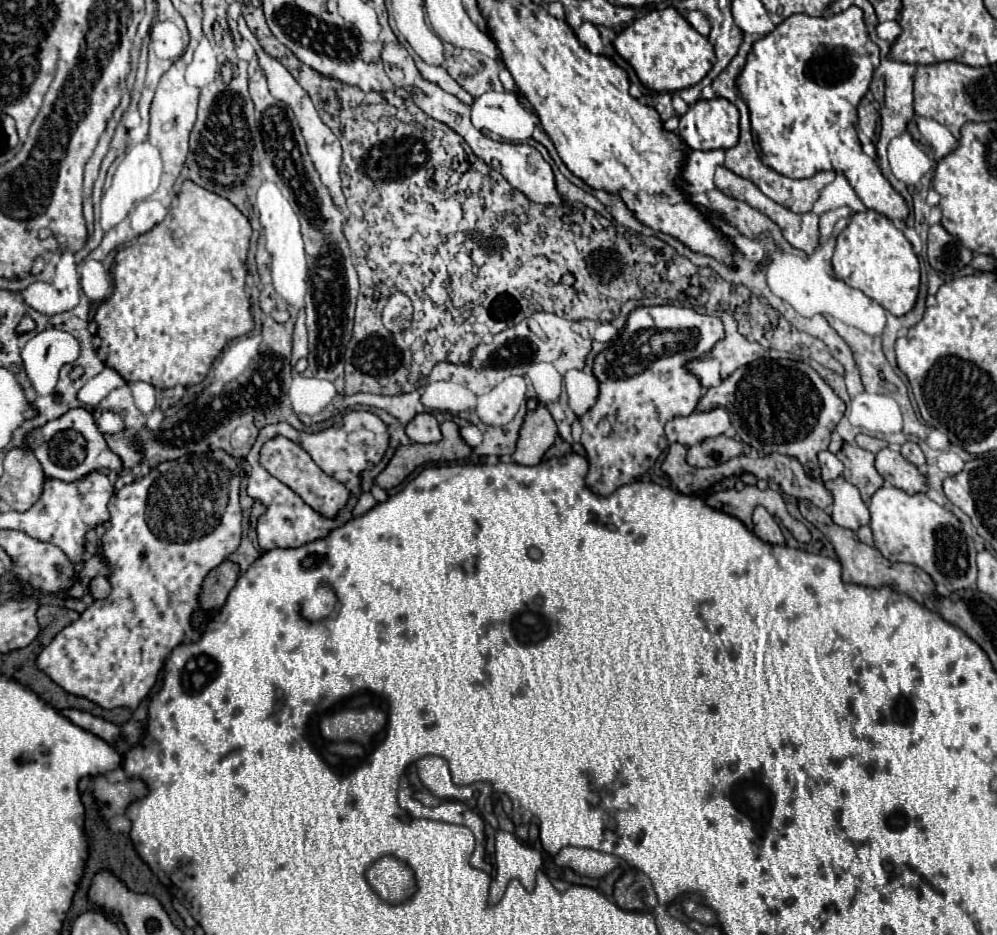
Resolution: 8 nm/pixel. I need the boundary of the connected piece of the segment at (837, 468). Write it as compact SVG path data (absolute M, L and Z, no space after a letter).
M820 451L818 453L818 459L820 459L820 471L822 471L822 479L824 481L830 481L830 479L836 479L842 475L844 471L844 465L842 461L830 453L830 451Z

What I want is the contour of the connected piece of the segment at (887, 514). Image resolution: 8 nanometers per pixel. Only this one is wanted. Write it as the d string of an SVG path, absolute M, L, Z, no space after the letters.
M892 485L880 487L872 495L868 509L874 545L886 559L920 567L932 575L934 583L946 585L948 591L968 589L976 583L976 549L972 541L964 539L954 513L942 509L924 493L908 495Z

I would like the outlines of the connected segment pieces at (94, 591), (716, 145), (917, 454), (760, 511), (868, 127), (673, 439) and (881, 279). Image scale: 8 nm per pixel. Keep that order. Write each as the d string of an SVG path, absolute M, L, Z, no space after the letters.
M94 577L94 579L90 581L88 589L90 589L90 595L92 595L94 599L106 599L108 593L110 593L110 583L108 583L106 577Z
M714 97L710 101L698 99L696 105L692 105L688 109L688 113L680 117L678 131L690 149L702 149L702 151L730 149L738 143L738 119L740 119L738 109L730 101L726 101L722 97Z
M904 443L902 445L902 451L900 451L912 465L916 465L916 467L922 467L924 463L926 463L926 459L924 459L924 453L920 451L920 447L916 445L916 443Z
M764 507L754 509L754 533L766 543L774 543L774 545L784 543L784 537L782 537L778 523L774 521L774 517Z
M862 101L858 105L858 137L860 141L870 141L874 137L874 131L876 131L876 119L878 119L878 111L872 107L870 101Z
M712 409L706 413L694 411L688 417L674 417L672 421L668 421L666 423L666 437L668 437L668 443L682 443L686 447L692 447L692 445L698 445L700 441L704 441L708 437L722 435L728 427L730 427L730 415L724 409Z
M868 209L852 213L848 225L836 235L832 271L846 285L864 291L892 315L908 313L918 297L920 263L902 229L888 217Z

